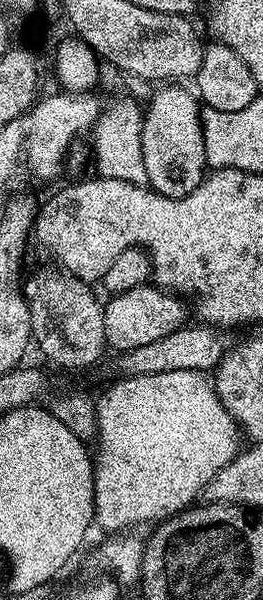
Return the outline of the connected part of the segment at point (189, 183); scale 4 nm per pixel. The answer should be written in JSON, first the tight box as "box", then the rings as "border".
{"box":[140,84,207,198],"border":[[[170,84],[158,88],[154,99],[145,103],[140,132],[140,148],[149,189],[169,198],[188,196],[207,173],[200,102],[193,93]]]}

